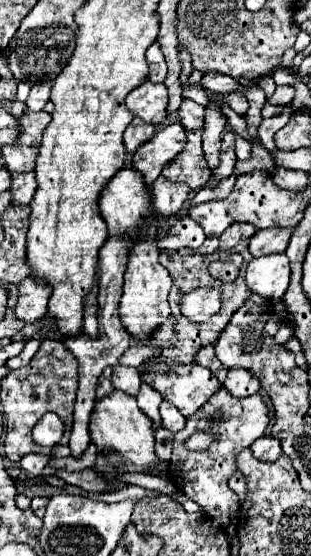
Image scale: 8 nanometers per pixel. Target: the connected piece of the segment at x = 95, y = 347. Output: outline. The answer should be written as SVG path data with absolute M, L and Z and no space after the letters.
M109 236L107 242L103 244L101 252L99 252L99 272L101 272L101 284L99 284L99 312L97 312L97 320L99 320L99 338L67 338L65 346L75 354L75 358L79 360L79 392L77 392L77 402L75 402L75 422L73 422L73 430L71 430L71 440L69 440L69 448L73 458L81 458L83 452L89 446L89 418L93 412L93 404L95 404L95 390L99 384L99 376L107 366L115 366L119 362L119 356L129 348L131 344L131 336L129 332L121 326L119 322L119 300L123 294L123 274L125 274L125 262L129 256L129 249L132 244L133 237Z

